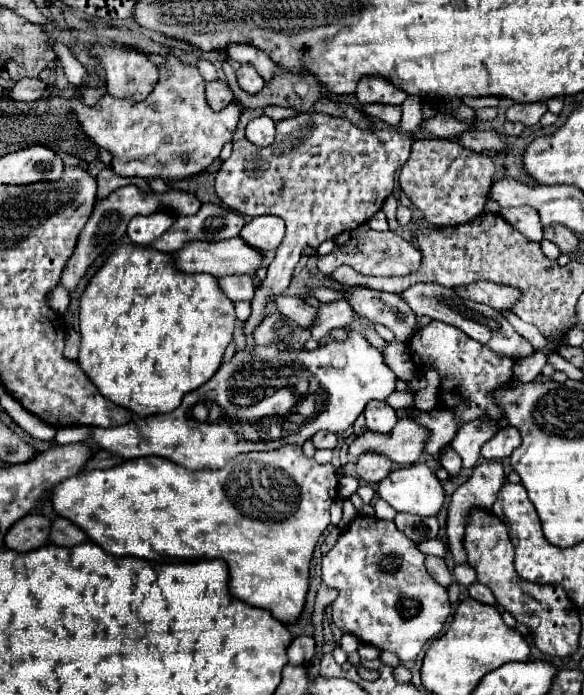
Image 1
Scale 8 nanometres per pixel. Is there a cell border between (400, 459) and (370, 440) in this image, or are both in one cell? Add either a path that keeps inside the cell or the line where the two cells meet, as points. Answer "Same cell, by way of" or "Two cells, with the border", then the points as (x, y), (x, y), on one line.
Same cell, by way of (385, 447)

